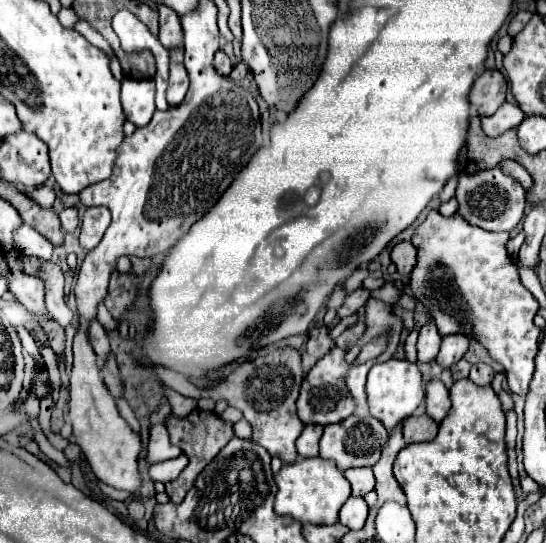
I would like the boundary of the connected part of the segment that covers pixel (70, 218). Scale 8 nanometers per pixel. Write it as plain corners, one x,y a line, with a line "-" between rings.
76,207
64,209
64,211
60,213
60,223
62,223
62,229
64,229
64,231
78,229
78,225
80,225
80,219
78,219
78,209
76,209

